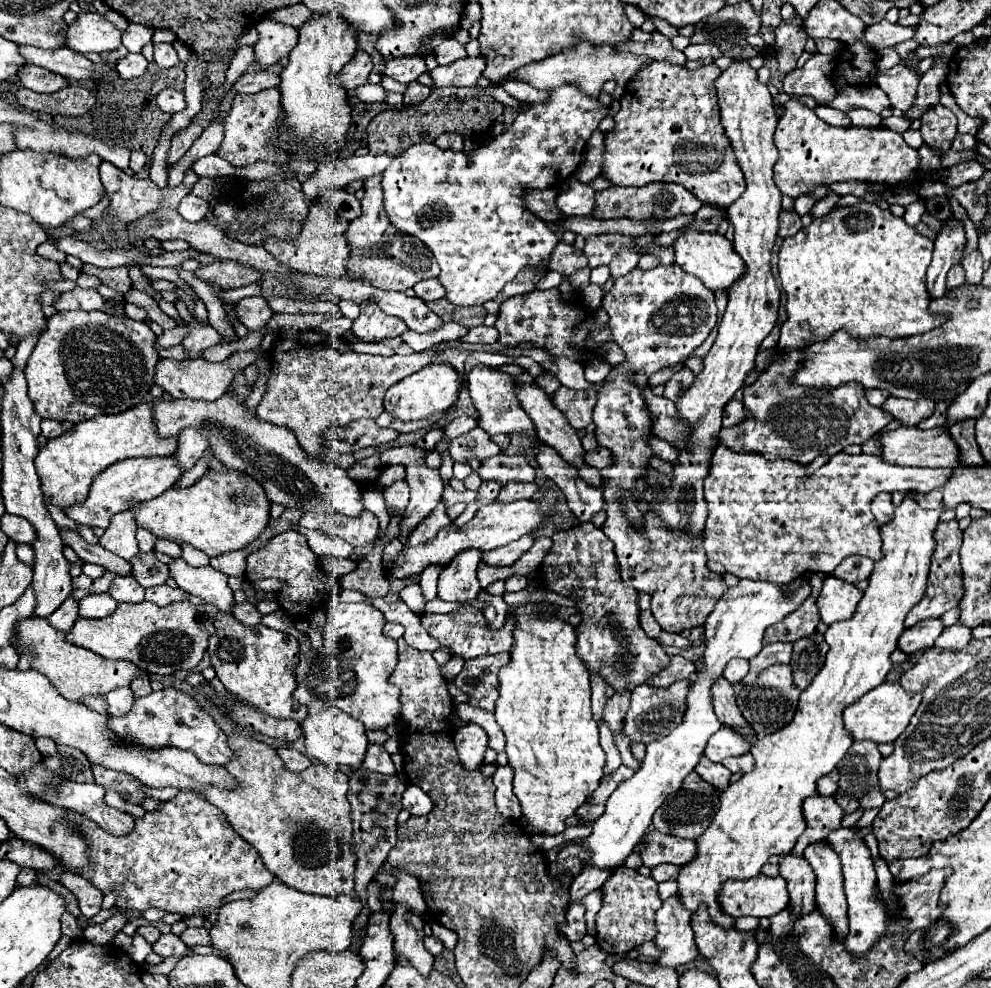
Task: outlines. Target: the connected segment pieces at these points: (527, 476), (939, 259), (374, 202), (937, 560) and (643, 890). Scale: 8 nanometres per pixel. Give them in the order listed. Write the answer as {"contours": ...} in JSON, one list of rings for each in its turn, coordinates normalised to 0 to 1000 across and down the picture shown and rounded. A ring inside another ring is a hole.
{"contours":[[[[505,459],[501,463],[490,465],[484,471],[482,481],[488,487],[501,487],[505,491],[511,491],[515,487],[527,487],[527,489],[539,487],[541,477],[529,461],[509,461],[509,459]]],[[[959,222],[951,228],[945,244],[942,244],[942,260],[936,270],[936,295],[938,301],[951,301],[955,297],[955,278],[961,268],[971,264],[971,256],[975,250],[975,236],[973,226],[967,222]]],[[[385,177],[371,179],[367,185],[367,199],[365,199],[365,218],[353,226],[351,230],[351,246],[355,252],[369,252],[383,244],[385,236],[394,228],[394,222],[387,212],[387,197],[385,197]]],[[[965,527],[949,529],[945,533],[945,537],[942,537],[942,546],[945,546],[945,556],[940,560],[940,572],[938,572],[938,582],[936,582],[936,590],[934,590],[934,602],[914,622],[914,629],[912,629],[914,637],[924,633],[926,629],[932,629],[932,627],[938,627],[938,624],[951,624],[957,616],[965,614],[967,608],[973,602],[971,574],[969,574],[969,564],[967,564],[969,548],[971,548],[971,537],[967,535],[967,529]]],[[[624,878],[609,894],[607,920],[601,924],[601,954],[616,967],[632,967],[662,948],[660,924],[668,912],[664,908],[664,894],[658,888],[648,888],[642,880]]]]}

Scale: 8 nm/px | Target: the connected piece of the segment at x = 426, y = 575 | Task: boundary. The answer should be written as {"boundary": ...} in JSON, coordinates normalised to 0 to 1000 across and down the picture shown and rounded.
{"boundary":[[[430,574],[424,582],[424,594],[426,594],[430,610],[440,604],[440,588],[442,588],[444,578],[446,578],[446,574]]]}

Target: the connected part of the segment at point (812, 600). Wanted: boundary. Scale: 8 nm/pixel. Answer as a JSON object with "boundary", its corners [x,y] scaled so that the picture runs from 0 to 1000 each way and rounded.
{"boundary":[[[817,580],[811,584],[811,588],[817,590],[819,600],[815,602],[815,606],[799,620],[795,620],[789,629],[785,629],[783,633],[777,633],[771,641],[769,653],[777,653],[783,649],[789,651],[801,651],[809,645],[817,645],[823,639],[823,633],[827,629],[825,622],[825,614],[823,614],[823,606],[827,602],[829,590],[836,584],[836,580]]]}

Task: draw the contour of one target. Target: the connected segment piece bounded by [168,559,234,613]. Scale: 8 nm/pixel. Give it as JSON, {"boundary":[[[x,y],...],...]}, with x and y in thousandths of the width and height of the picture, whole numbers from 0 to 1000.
{"boundary":[[[174,566],[170,576],[172,576],[172,584],[176,584],[182,596],[198,604],[204,604],[208,610],[216,612],[226,620],[232,620],[236,606],[234,606],[234,596],[228,590],[230,582],[218,578],[212,572],[194,574],[186,566]]]}

